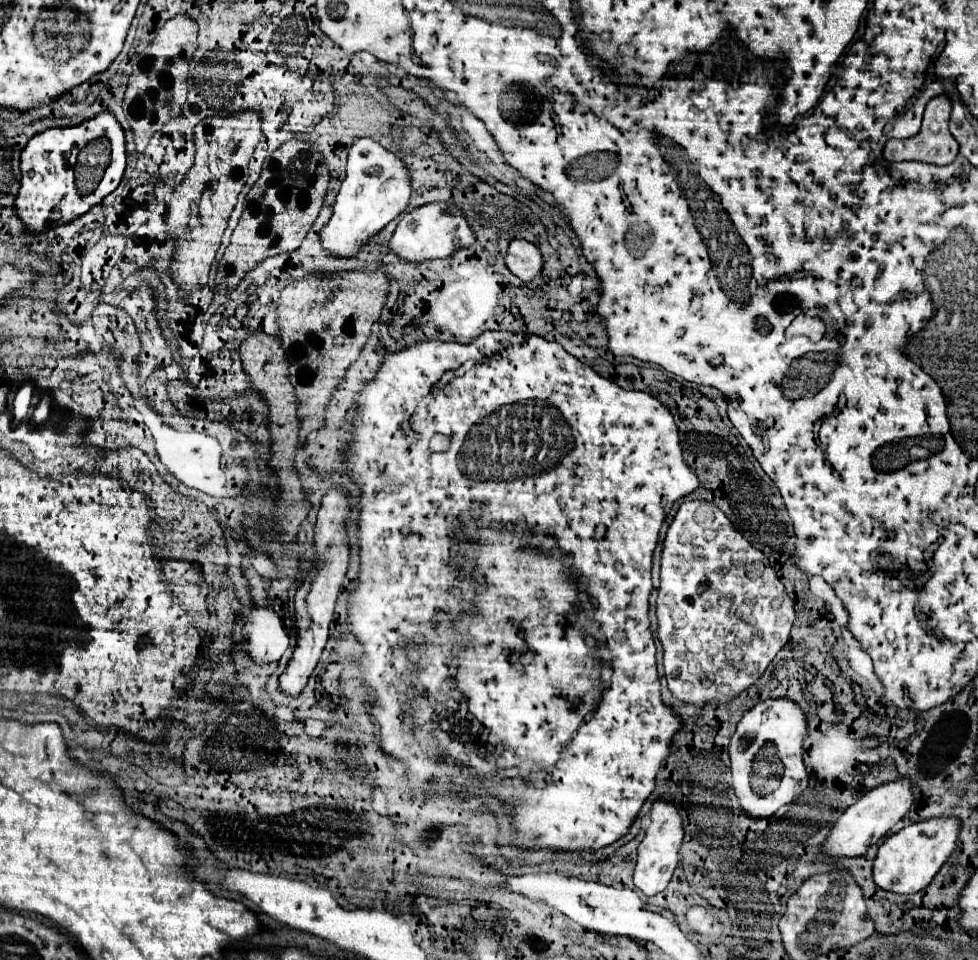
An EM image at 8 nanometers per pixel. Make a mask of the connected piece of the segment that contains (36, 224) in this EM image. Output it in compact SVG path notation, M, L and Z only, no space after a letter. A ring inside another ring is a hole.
M102 109L96 117L86 119L80 125L44 129L44 131L36 133L24 147L20 169L22 169L22 181L20 181L20 191L18 191L18 199L16 199L16 211L18 211L18 217L24 221L26 229L44 231L44 229L48 229L46 225L50 225L50 223L68 223L74 217L90 211L92 205L100 203L108 193L112 193L120 185L124 169L126 169L124 127L120 125L120 121L116 119L114 113L110 113L108 109ZM102 135L106 135L112 143L112 161L110 161L102 181L98 183L98 187L92 193L82 195L76 187L76 175L74 175L76 157L88 141L102 137Z

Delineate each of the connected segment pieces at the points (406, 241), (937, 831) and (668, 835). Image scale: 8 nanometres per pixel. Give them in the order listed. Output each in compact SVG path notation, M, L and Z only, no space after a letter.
M426 203L412 209L398 223L388 247L406 261L424 261L424 259L444 259L462 247L476 243L476 233L468 225L462 209L448 203Z
M930 817L900 829L878 849L874 861L876 885L902 895L910 895L924 889L938 873L938 869L954 853L960 839L960 831L962 831L962 821L958 817Z
M656 799L650 809L650 827L646 829L646 835L638 847L638 863L634 871L634 885L644 895L650 897L666 889L678 865L678 851L682 841L684 841L684 825L680 815L680 805L674 799Z

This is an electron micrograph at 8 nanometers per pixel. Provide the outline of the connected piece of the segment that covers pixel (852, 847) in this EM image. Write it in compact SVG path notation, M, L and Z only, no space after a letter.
M900 777L900 779L892 781L892 783L882 783L882 785L874 787L874 789L870 789L870 791L866 791L834 823L832 833L826 839L822 851L826 855L832 855L832 857L864 855L868 851L868 847L878 843L878 839L884 837L886 831L890 831L910 811L912 803L914 803L914 783L912 783L910 777Z

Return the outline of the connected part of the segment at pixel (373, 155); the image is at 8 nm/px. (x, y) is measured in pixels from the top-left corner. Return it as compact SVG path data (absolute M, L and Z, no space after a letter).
M370 137L358 139L348 153L346 179L342 181L340 193L336 195L334 215L320 231L324 249L332 255L354 255L362 243L372 239L384 229L396 215L400 215L412 195L412 177L408 165L390 149L384 149Z

